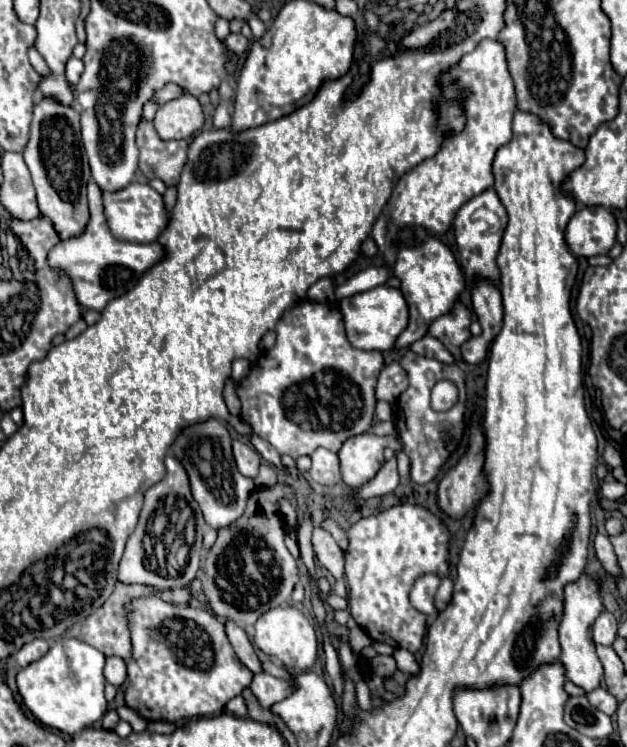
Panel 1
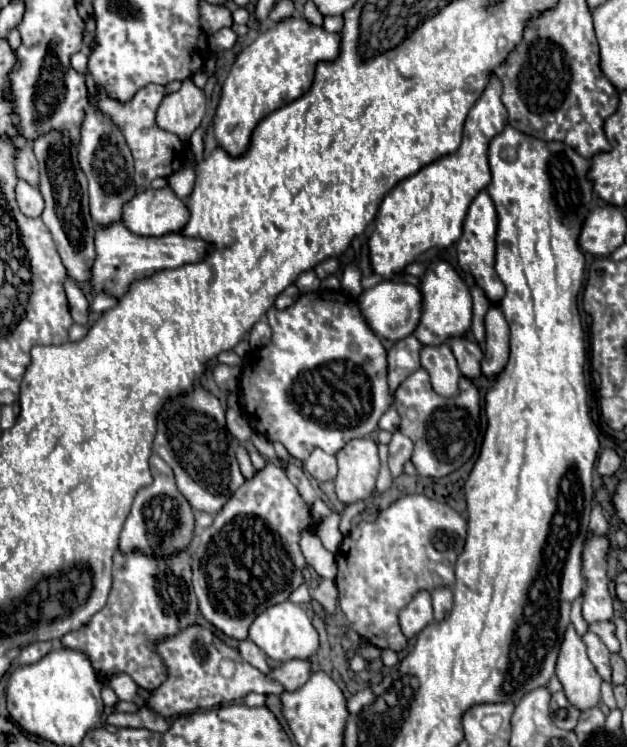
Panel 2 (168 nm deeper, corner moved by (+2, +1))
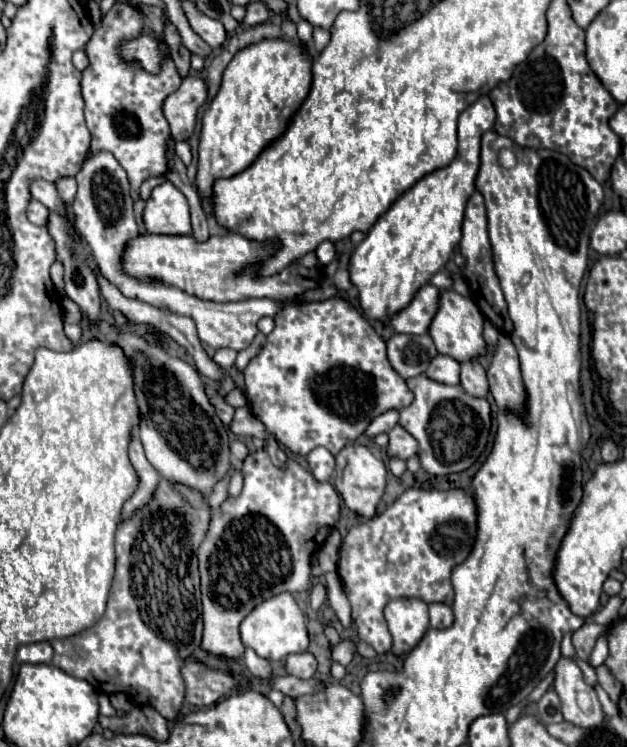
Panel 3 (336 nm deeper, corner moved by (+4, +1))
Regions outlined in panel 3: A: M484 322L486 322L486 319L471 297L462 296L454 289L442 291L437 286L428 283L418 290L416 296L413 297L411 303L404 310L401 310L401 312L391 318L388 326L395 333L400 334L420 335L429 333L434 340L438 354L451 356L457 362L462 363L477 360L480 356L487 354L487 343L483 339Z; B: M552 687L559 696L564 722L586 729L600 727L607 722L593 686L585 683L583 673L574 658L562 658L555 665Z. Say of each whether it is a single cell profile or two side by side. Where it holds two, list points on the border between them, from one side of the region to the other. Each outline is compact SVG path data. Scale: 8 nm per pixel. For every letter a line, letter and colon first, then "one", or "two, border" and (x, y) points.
A: two, border (441, 290), (438, 307), (432, 317), (428, 332)
B: one

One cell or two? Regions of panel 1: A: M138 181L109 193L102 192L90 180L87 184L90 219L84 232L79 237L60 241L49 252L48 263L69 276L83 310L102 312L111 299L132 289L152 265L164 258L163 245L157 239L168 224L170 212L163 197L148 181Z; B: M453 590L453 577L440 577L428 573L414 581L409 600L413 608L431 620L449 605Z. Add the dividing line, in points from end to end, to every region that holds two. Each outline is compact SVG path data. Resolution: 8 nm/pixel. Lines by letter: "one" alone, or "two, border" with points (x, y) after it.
A: two, border (103, 192), (101, 196), (103, 213), (108, 227), (116, 236), (133, 242), (156, 241)
B: two, border (441, 577), (433, 598), (434, 607), (438, 611)

